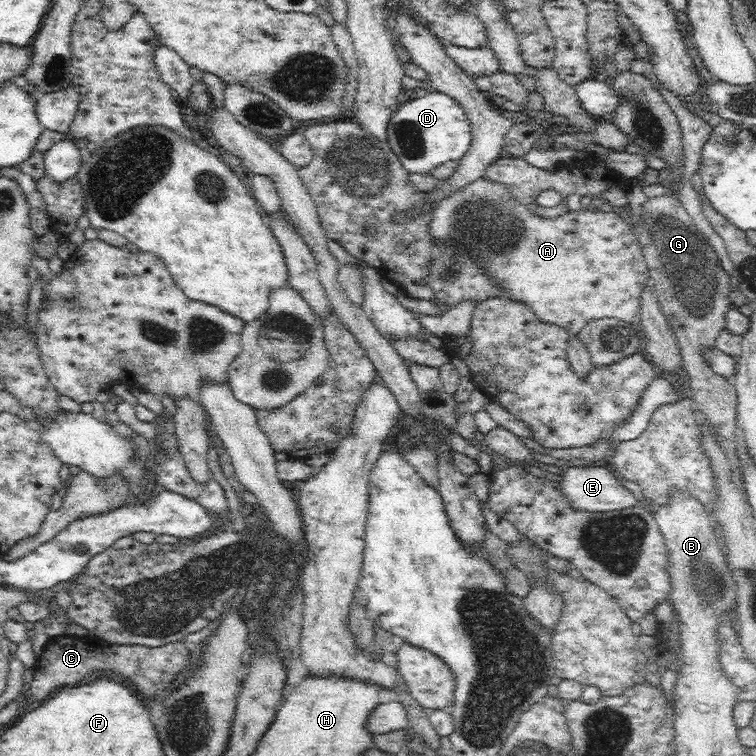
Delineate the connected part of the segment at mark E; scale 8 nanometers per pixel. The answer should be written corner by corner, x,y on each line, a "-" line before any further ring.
570,466
564,467
563,479
558,483
562,495
570,501
574,509
588,512
608,512
633,508
639,504
632,492
626,489
620,481
618,475
612,473
608,468
602,466

